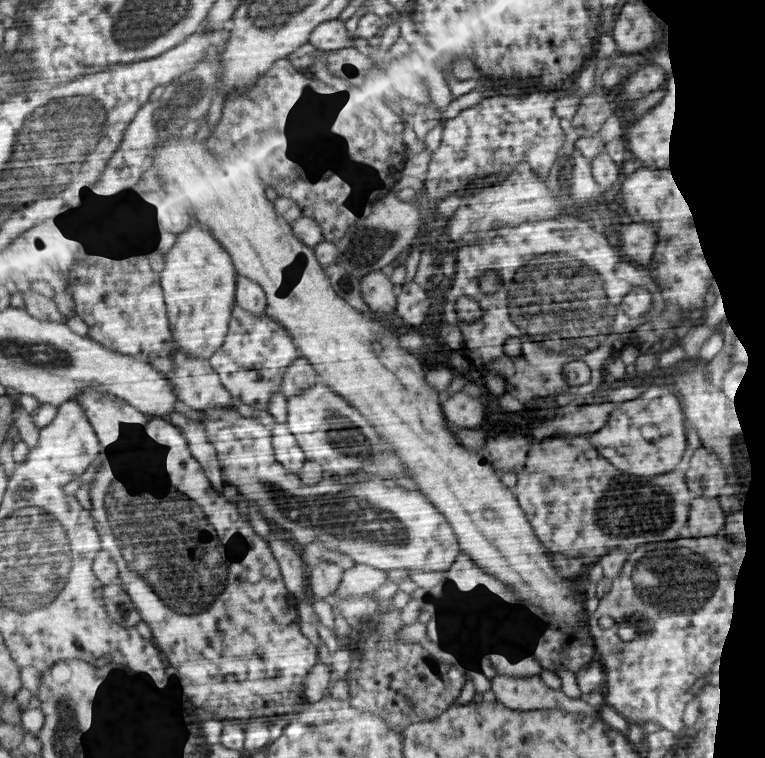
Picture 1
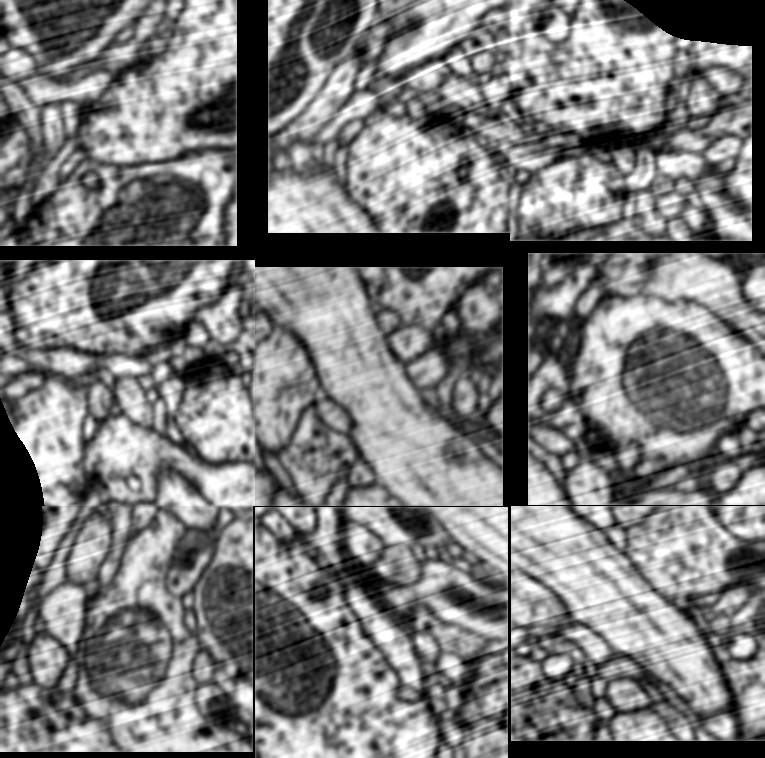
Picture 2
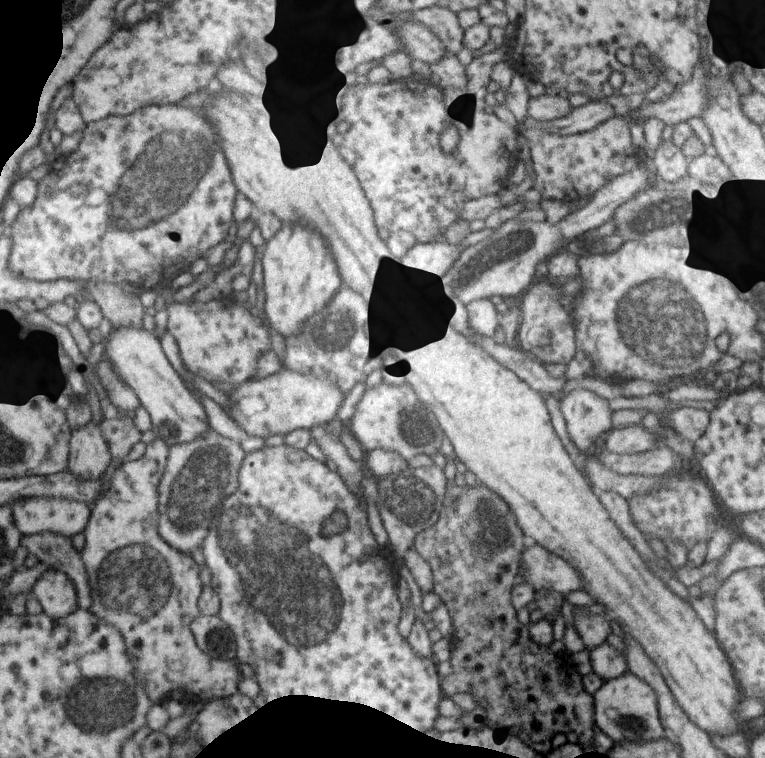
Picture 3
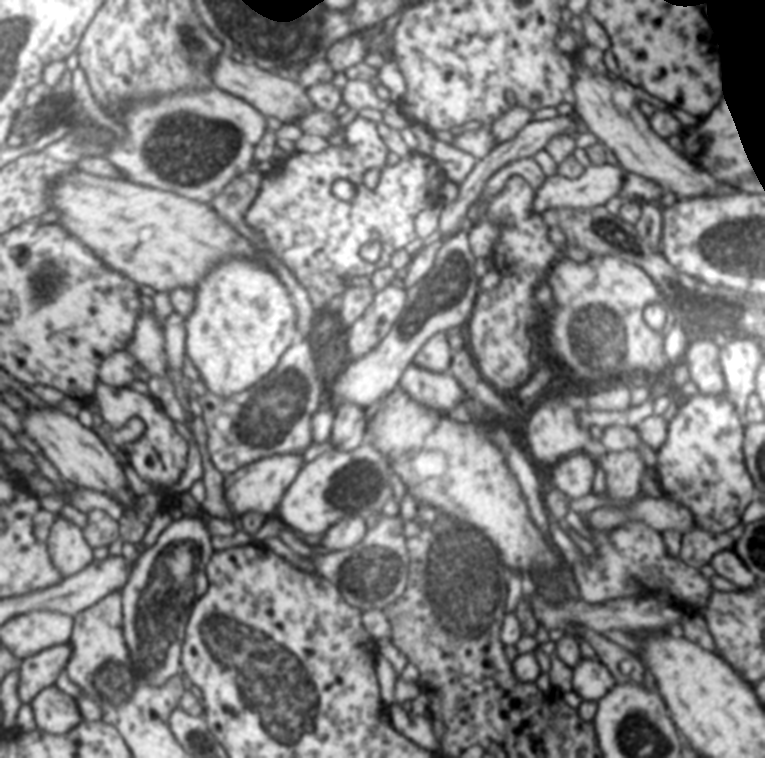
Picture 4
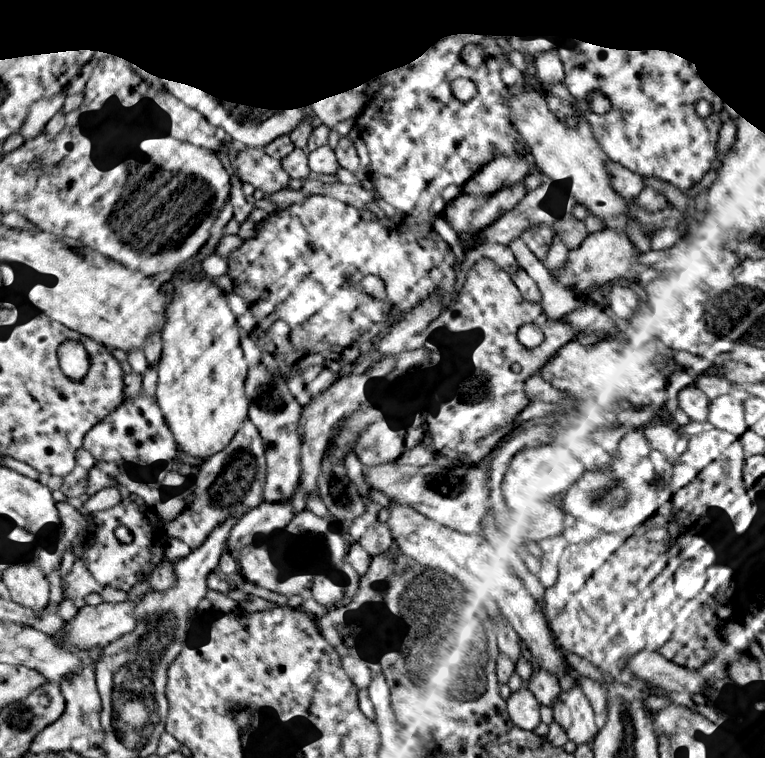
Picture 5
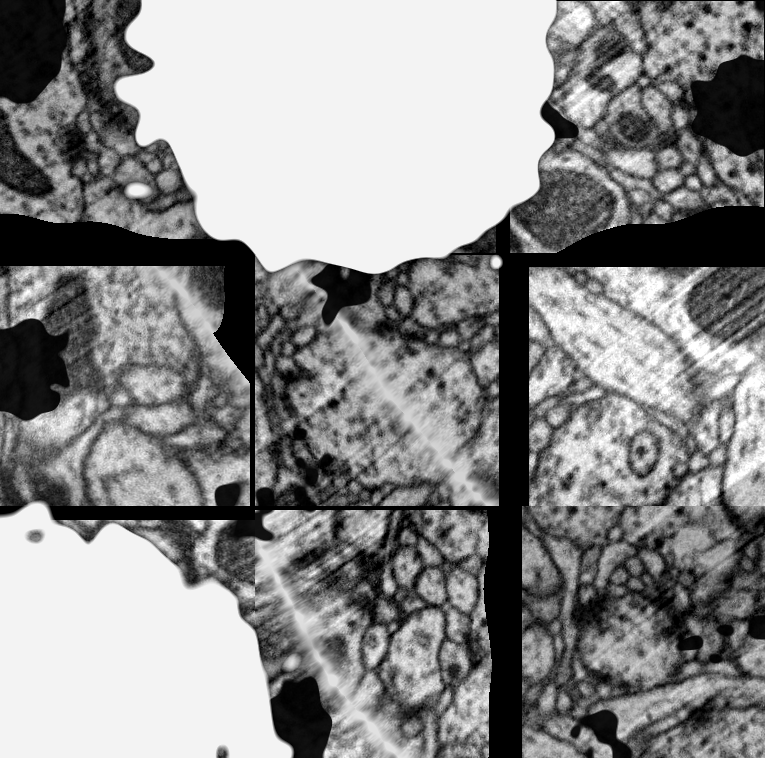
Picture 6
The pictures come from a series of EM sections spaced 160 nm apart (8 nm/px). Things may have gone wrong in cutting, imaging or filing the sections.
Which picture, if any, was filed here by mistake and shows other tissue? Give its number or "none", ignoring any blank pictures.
none

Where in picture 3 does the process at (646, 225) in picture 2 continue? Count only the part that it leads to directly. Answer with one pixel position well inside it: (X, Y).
(669, 165)

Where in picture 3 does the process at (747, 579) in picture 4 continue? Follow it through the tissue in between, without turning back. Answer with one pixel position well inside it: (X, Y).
(743, 554)

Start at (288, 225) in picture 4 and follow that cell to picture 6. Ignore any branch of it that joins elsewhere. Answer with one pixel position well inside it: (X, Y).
(356, 384)

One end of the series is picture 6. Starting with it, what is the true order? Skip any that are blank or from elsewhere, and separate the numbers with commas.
6, 5, 4, 3, 2, 1

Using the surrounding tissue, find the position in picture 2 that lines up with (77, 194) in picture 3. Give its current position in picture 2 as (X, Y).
(53, 241)

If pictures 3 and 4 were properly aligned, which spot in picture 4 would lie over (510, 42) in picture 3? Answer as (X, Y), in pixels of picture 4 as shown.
(397, 93)

